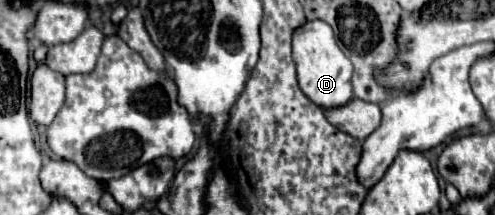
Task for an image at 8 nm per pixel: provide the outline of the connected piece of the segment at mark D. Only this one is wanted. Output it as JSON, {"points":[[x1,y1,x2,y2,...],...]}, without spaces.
{"points":[[321,20,305,22,305,26,301,26,293,34,293,60,297,64,299,88,315,106,319,106,323,110,331,110,331,108,347,106,353,100,353,92,351,92,353,64,339,50,329,24,325,24]]}

